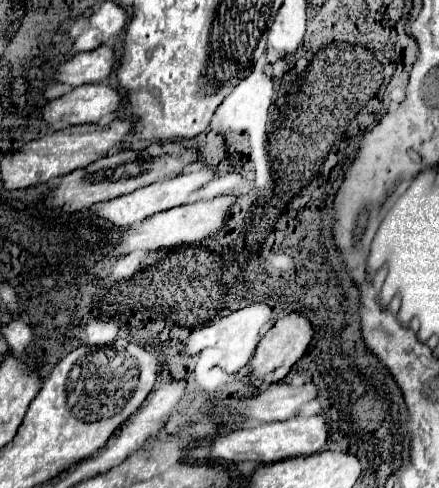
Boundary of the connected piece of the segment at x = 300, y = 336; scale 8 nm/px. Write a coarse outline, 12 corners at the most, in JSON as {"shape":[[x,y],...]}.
{"shape":[[301,312],[277,320],[257,346],[253,384],[279,382],[311,344]]}

